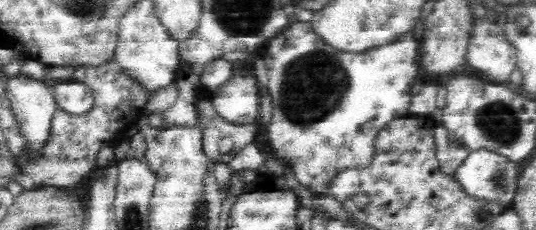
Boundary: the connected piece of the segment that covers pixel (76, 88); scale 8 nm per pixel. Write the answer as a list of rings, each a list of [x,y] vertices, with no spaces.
[[[82,82],[58,83],[52,88],[52,91],[57,107],[70,116],[84,115],[94,105],[93,92]]]

